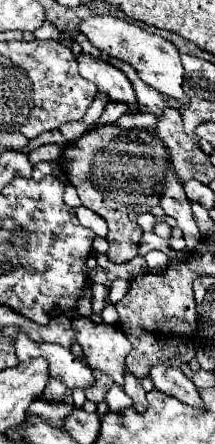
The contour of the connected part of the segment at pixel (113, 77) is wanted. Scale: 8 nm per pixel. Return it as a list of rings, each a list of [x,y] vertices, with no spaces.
[[[81,53],[77,57],[77,63],[79,63],[79,75],[93,81],[99,87],[99,91],[103,91],[103,93],[107,93],[111,97],[111,101],[127,103],[133,109],[133,115],[137,113],[135,91],[131,89],[131,81],[125,77],[123,71],[115,69],[107,61],[93,59],[87,53]]]

